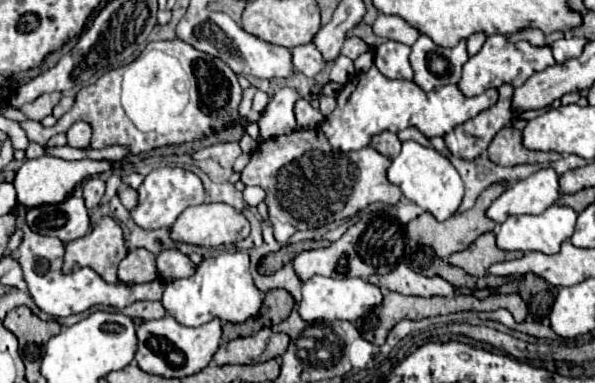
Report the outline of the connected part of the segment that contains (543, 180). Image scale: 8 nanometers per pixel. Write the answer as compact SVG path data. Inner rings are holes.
M542 168L532 176L518 180L492 202L488 218L502 224L512 214L540 214L560 198L558 174L554 168Z

